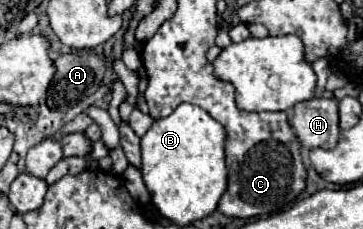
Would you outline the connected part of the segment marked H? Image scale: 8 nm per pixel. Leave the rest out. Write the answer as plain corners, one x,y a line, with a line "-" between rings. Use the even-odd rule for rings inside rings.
311,98
291,110
291,126
303,148
335,148
339,114
335,98

